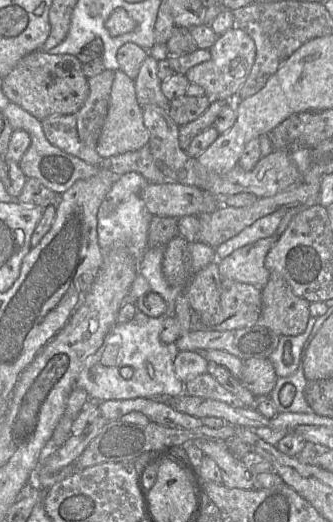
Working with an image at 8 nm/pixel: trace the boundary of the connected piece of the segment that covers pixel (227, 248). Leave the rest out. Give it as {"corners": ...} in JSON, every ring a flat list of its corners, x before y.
{"corners":[[280,208,258,219,252,225,244,228,238,235,216,247,216,261,224,259,241,247,254,243,260,239,274,236,282,218,289,209,290,208]]}

